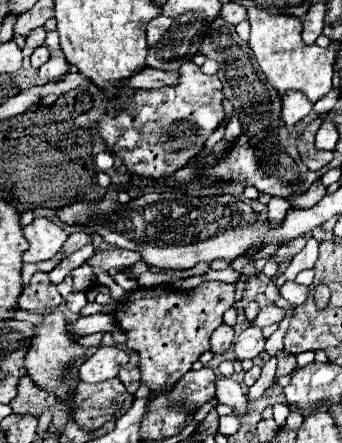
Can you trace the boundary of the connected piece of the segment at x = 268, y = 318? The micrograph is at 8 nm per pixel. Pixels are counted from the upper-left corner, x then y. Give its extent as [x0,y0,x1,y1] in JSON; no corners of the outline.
[251,304,287,328]

